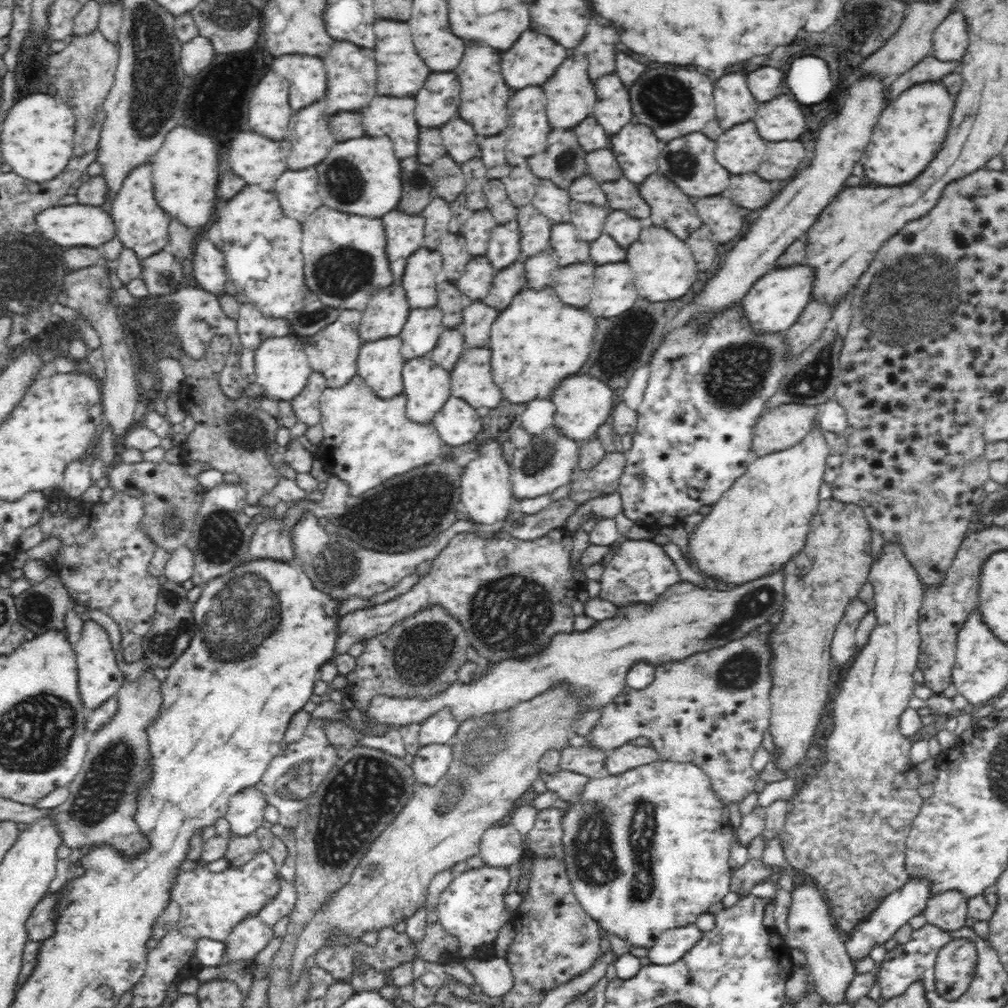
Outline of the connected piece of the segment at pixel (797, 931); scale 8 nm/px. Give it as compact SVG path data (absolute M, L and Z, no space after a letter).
M812 882L796 886L792 894L792 908L788 914L790 934L784 936L784 941L789 947L801 948L805 952L808 969L812 970L814 991L826 1001L826 1004L841 1005L847 1002L846 993L856 974L855 965L846 953L845 942L834 932L830 909L822 900L818 889L817 884Z

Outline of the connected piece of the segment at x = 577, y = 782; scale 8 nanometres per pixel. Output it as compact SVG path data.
M540 770L538 778L544 782L548 791L556 793L558 798L567 802L578 802L582 788L589 780L584 775L560 770L556 773Z

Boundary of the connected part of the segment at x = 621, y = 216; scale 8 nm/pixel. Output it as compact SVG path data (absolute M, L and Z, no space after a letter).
M620 210L609 211L603 232L610 235L622 249L626 249L638 238L644 222Z

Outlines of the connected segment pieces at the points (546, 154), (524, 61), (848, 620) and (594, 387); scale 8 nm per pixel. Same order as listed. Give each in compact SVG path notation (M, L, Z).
M551 129L546 150L527 159L531 172L538 179L552 181L556 186L567 189L573 180L588 175L586 152L578 146L562 146L564 142L576 142L572 130Z
M526 30L514 42L514 46L502 54L502 76L508 84L508 88L512 88L512 90L526 88L526 84L544 84L554 74L554 68L558 68L558 64L562 64L562 60L566 60L566 48L556 44L548 36L542 36L534 30Z
M858 599L852 600L846 607L846 612L837 625L831 642L830 662L832 668L841 668L858 651L856 632L868 611L866 604L862 604Z
M572 376L562 380L562 384L552 392L552 402L556 404L556 412L553 414L553 426L570 437L572 440L582 442L596 434L596 430L608 420L613 408L612 390L590 376Z

